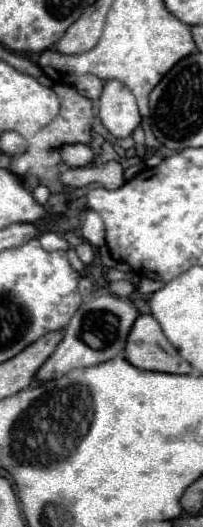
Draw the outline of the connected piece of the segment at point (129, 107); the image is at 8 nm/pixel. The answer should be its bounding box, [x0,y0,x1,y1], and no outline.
[99,81,141,139]

